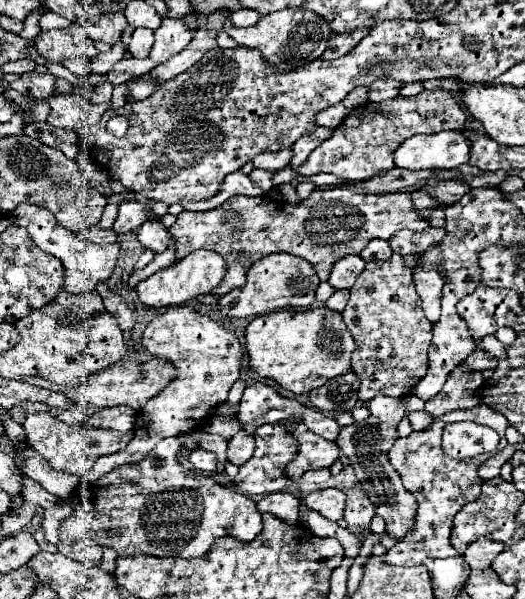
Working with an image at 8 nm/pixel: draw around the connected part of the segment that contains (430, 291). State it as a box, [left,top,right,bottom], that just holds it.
[414,267,444,323]

